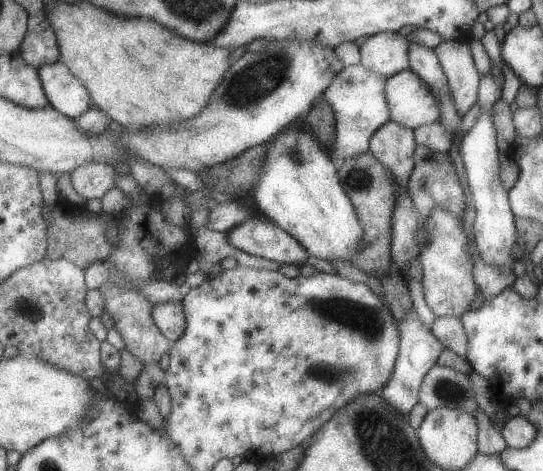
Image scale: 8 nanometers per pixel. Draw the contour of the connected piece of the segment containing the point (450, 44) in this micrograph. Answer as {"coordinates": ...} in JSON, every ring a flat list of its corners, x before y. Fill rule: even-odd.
{"coordinates":[[444,40,433,49,445,71,460,116,476,104,481,78,469,45,470,42]]}

